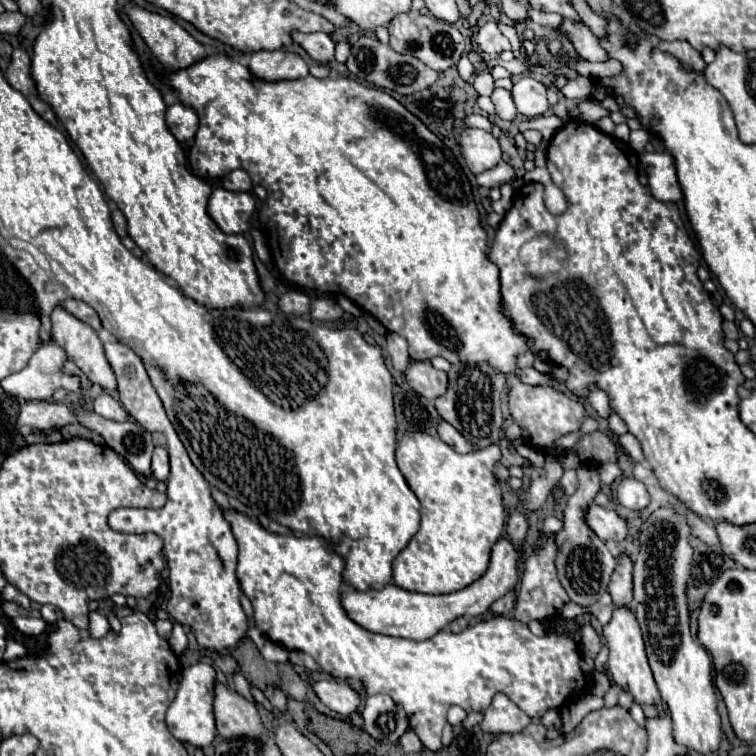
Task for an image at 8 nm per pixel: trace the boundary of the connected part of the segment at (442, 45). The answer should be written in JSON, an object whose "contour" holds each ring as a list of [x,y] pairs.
{"contour":[[[419,12],[395,16],[389,22],[389,34],[391,34],[389,46],[395,52],[411,54],[411,56],[419,58],[421,62],[425,62],[429,68],[437,70],[437,72],[443,72],[443,70],[455,66],[459,62],[463,50],[465,50],[465,40],[463,40],[461,32],[455,26],[451,26],[443,20],[437,20],[433,16],[423,16]]]}

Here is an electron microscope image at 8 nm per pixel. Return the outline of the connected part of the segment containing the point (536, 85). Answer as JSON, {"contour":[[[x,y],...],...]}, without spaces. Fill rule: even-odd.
{"contour":[[[523,76],[521,80],[517,80],[513,84],[511,94],[513,94],[517,110],[527,118],[537,118],[545,114],[549,108],[545,86],[531,76]]]}

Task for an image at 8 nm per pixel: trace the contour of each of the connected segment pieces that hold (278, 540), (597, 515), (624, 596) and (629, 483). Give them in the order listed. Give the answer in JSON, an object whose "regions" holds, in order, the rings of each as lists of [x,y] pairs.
{"regions":[[[[221,508],[221,512],[231,524],[241,550],[237,578],[241,582],[243,594],[253,604],[255,626],[263,634],[267,634],[271,642],[277,642],[287,650],[301,650],[313,656],[327,674],[341,680],[361,682],[367,694],[389,694],[395,704],[401,704],[409,714],[411,730],[429,750],[441,748],[441,730],[447,722],[447,710],[453,704],[459,704],[465,712],[485,710],[497,692],[505,692],[525,714],[529,714],[531,718],[541,718],[547,708],[563,706],[571,696],[581,694],[587,686],[587,680],[577,664],[579,650],[571,638],[559,634],[535,636],[531,634],[527,624],[505,616],[493,616],[457,634],[441,630],[433,638],[423,642],[373,634],[353,622],[341,606],[345,562],[337,554],[337,564],[331,564],[331,554],[323,546],[323,540],[319,536],[281,536],[269,532],[259,522],[253,522],[249,516],[233,508]]],[[[589,504],[585,510],[585,524],[601,538],[601,540],[623,540],[627,536],[627,522],[617,516],[615,510],[603,508],[597,504]]],[[[619,554],[617,556],[617,568],[611,576],[609,582],[609,594],[613,598],[615,606],[629,606],[631,604],[631,590],[633,590],[633,580],[631,580],[631,568],[633,562],[627,554]]],[[[621,478],[619,480],[617,498],[619,498],[621,506],[635,510],[635,512],[643,510],[649,504],[649,492],[647,492],[645,484],[635,478]]]]}

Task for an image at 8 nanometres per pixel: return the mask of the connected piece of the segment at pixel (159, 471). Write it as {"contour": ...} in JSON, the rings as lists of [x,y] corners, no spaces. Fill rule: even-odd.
{"contour":[[[163,446],[153,448],[151,472],[153,472],[153,478],[157,478],[157,480],[167,480],[167,476],[169,476],[169,456]]]}

